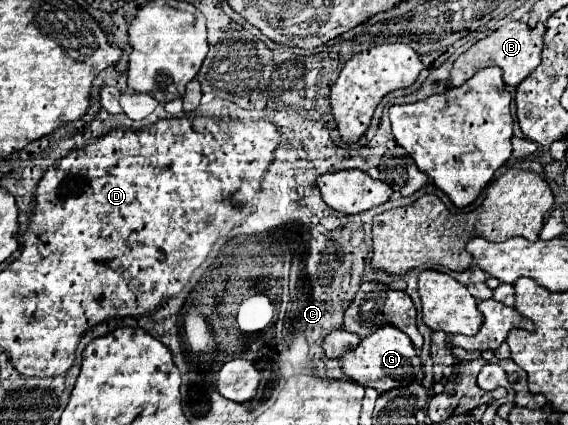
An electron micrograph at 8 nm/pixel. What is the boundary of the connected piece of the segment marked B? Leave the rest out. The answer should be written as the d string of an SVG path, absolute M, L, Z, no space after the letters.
M507 22L501 28L497 28L487 38L473 44L467 52L463 52L451 70L451 86L461 86L465 80L469 80L473 74L477 74L481 68L487 66L499 66L503 70L503 82L507 86L519 86L525 76L529 76L531 70L537 68L541 62L541 46L543 46L543 34L545 26L537 24L535 28L529 28L523 22Z

